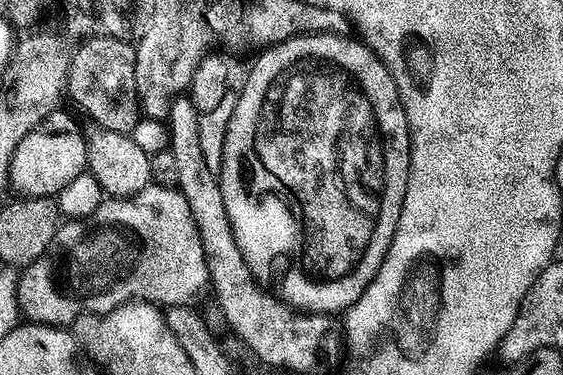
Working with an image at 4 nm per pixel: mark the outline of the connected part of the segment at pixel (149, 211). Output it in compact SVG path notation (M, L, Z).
M151 184L133 198L107 197L90 218L63 221L44 256L21 271L18 303L21 313L31 322L69 324L81 314L114 310L135 300L157 304L162 308L185 306L193 294L200 293L205 286L207 289L209 282L206 253L198 235L196 220L188 208L188 200L184 200L182 191L173 186Z

